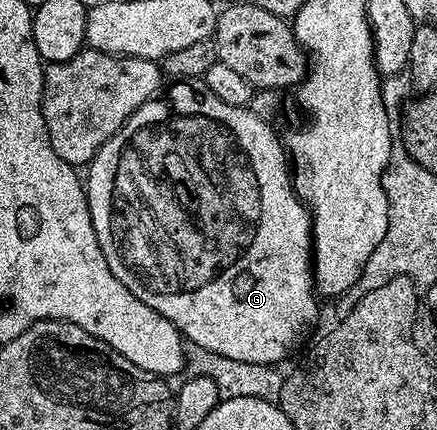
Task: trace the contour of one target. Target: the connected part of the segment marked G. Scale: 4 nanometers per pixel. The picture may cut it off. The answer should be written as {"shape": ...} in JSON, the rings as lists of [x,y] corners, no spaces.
{"shape":[[[175,82],[170,86],[172,88],[168,87],[158,98],[146,100],[128,118],[125,126],[121,126],[121,130],[113,134],[105,146],[101,146],[86,169],[87,205],[97,242],[115,277],[133,295],[141,298],[145,306],[169,318],[184,341],[197,343],[214,354],[236,359],[237,362],[279,366],[286,356],[293,355],[303,343],[306,345],[312,339],[311,331],[319,316],[319,308],[315,305],[317,289],[313,283],[311,213],[295,191],[289,153],[281,136],[279,140],[278,134],[271,129],[272,125],[253,114],[250,107],[229,106],[229,102],[221,102],[221,98],[214,96],[209,89],[191,82]]]}

